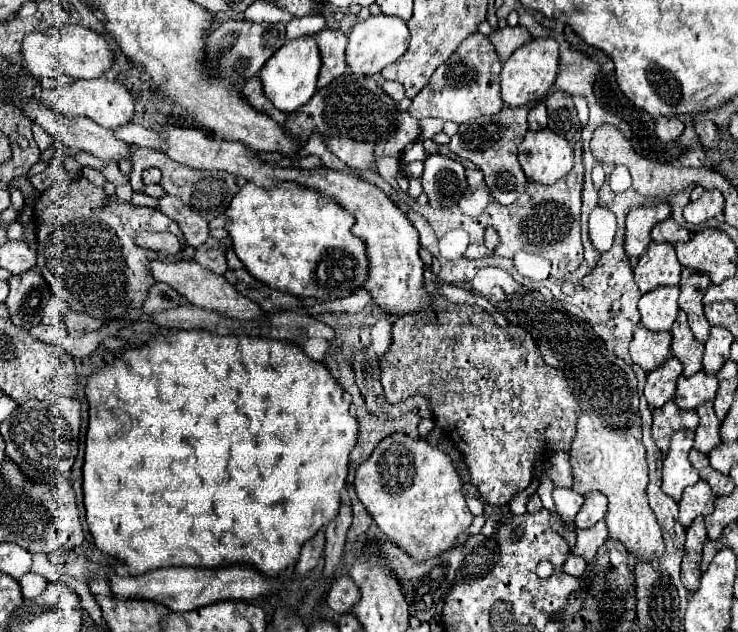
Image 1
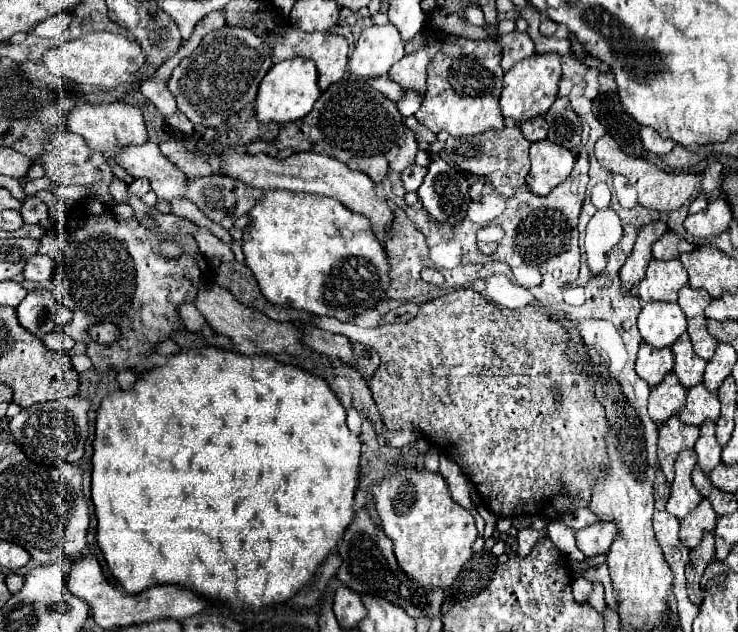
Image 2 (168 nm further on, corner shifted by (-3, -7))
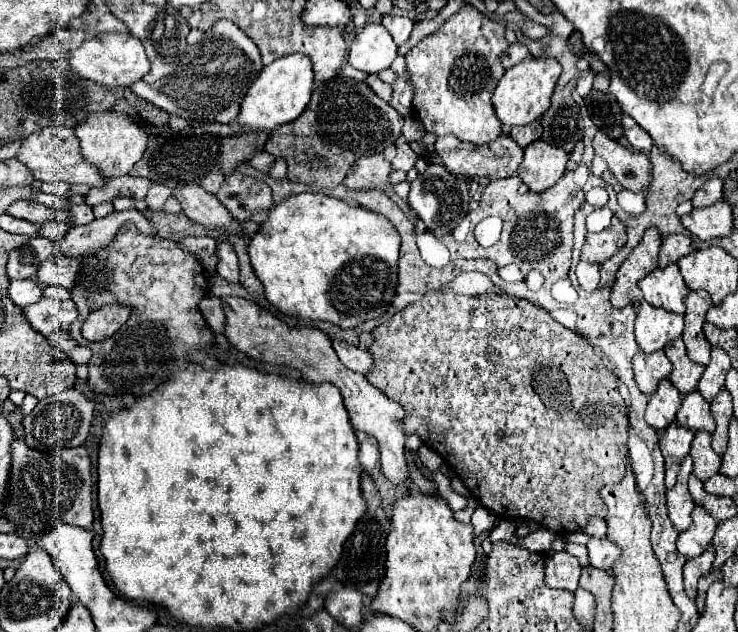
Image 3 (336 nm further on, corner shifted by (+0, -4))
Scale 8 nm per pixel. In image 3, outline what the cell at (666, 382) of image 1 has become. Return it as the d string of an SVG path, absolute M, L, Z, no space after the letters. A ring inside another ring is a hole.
M662 379L656 393L648 401L646 423L656 431L664 431L676 419L680 403L682 403L680 391L668 379Z

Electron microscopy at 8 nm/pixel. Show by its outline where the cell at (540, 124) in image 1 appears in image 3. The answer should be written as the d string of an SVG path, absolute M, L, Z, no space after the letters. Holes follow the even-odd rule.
M532 121L530 125L522 125L522 127L514 127L510 131L510 137L514 137L514 141L524 149L528 147L532 141L538 141L542 135L542 125L540 121Z

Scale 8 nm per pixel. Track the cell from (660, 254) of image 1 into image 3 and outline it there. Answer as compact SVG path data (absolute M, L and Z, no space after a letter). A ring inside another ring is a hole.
M678 265L654 269L650 275L640 279L640 289L650 305L672 313L684 313L684 299L690 293L678 271Z

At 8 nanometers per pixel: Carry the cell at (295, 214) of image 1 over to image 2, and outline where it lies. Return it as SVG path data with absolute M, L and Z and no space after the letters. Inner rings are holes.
M281 190L281 192L265 192L263 200L257 202L257 206L253 206L249 210L247 234L243 234L243 254L245 254L245 264L255 274L255 280L259 282L259 288L261 288L263 296L271 304L291 306L291 308L305 310L305 312L315 314L315 316L333 316L333 318L337 318L341 322L351 320L355 314L359 314L359 312L363 312L367 308L375 308L375 304L381 300L379 294L383 294L387 290L387 286L389 286L389 260L387 260L387 254L385 254L381 242L373 236L373 232L369 232L369 220L365 216L353 214L341 202L329 200L325 196L297 196L297 194L285 192L285 190Z

